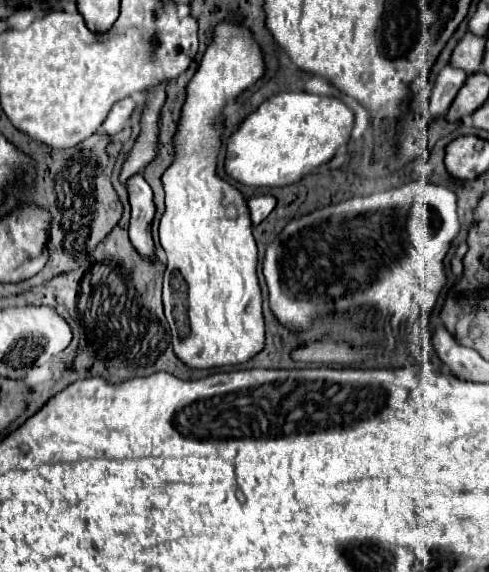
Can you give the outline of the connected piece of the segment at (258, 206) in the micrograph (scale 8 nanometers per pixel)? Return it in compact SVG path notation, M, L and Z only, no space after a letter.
M255 196L247 202L249 208L249 216L251 216L251 224L257 226L261 220L265 220L265 216L271 214L271 210L275 208L275 198L273 196Z

